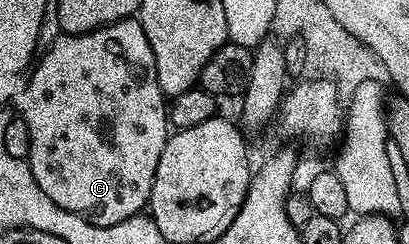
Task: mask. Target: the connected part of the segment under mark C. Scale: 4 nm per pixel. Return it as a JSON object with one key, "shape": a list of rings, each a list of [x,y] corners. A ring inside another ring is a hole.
{"shape":[[[129,17],[118,23],[109,23],[107,27],[98,27],[95,31],[87,31],[85,35],[60,33],[57,36],[57,39],[49,45],[48,52],[44,56],[41,54],[35,60],[34,66],[27,76],[28,84],[26,84],[26,79],[18,95],[18,100],[20,99],[19,114],[26,121],[30,133],[30,153],[26,162],[34,173],[34,181],[38,181],[42,193],[46,193],[46,197],[50,197],[50,201],[54,201],[54,205],[58,205],[70,213],[76,213],[83,219],[90,220],[94,225],[109,227],[115,223],[126,221],[131,215],[141,214],[148,207],[148,198],[152,196],[152,186],[154,185],[154,173],[158,169],[158,157],[162,157],[162,149],[170,134],[169,108],[166,106],[166,97],[158,85],[154,53],[146,41],[146,33],[142,29],[139,18]]]}

